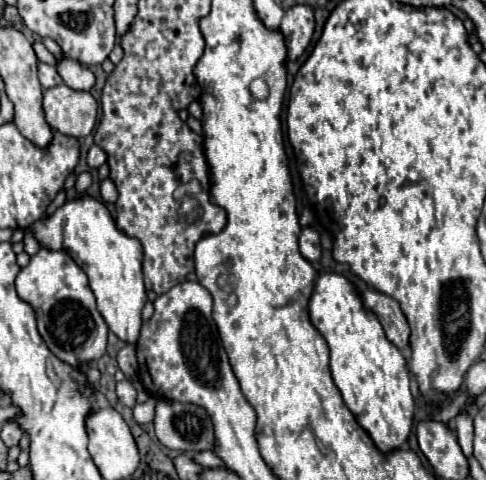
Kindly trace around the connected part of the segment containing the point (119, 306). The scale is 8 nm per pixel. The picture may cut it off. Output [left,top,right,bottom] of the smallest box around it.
[28,195,146,343]

